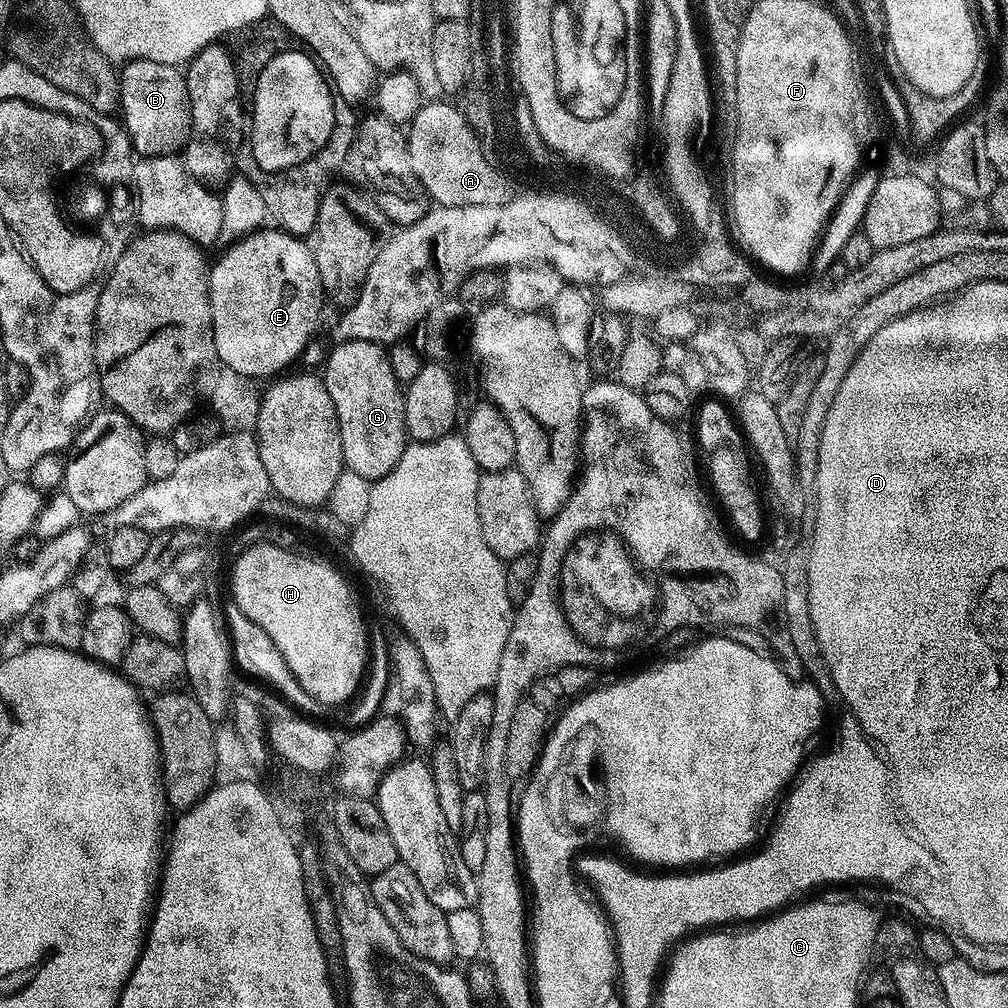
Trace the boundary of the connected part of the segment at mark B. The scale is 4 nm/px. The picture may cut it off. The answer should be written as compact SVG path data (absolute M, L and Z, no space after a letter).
M130 60L120 78L122 124L132 139L137 157L170 156L179 153L192 134L192 107L188 101L185 73L179 67L149 60Z

